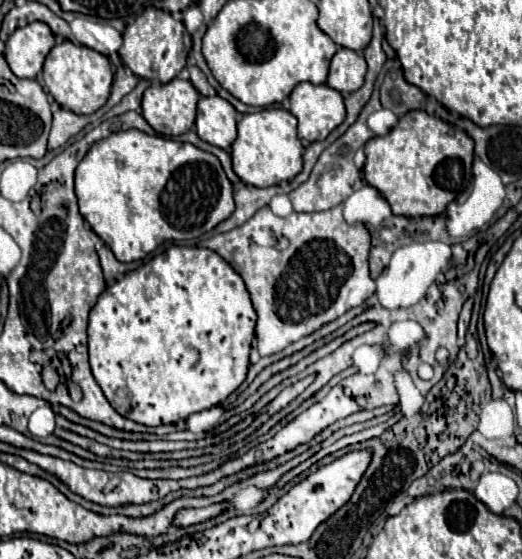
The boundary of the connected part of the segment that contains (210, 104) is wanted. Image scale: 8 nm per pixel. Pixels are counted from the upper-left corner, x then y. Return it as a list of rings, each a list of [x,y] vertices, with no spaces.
[[[199,98],[197,102],[197,124],[195,130],[201,140],[229,150],[237,138],[237,110],[223,98]]]

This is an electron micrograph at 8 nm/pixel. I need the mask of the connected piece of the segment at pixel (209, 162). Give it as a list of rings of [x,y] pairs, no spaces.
[[[139,130],[115,132],[109,138],[95,142],[75,170],[75,194],[83,218],[111,248],[119,262],[143,260],[167,240],[179,242],[199,238],[227,220],[235,210],[231,182],[213,154],[195,148],[193,144],[149,136]]]

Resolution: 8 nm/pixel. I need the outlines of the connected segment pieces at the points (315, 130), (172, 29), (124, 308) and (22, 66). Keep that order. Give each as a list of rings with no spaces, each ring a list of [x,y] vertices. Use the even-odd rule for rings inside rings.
[[[301,82],[295,86],[295,90],[291,92],[291,114],[299,120],[297,132],[299,138],[307,140],[307,142],[317,142],[317,140],[325,140],[343,120],[345,120],[345,104],[343,104],[343,96],[341,92],[333,90],[327,84],[311,84],[311,82]]]
[[[151,6],[143,10],[143,14],[137,16],[137,20],[123,32],[123,46],[119,50],[119,56],[133,74],[145,80],[157,80],[165,84],[171,82],[185,68],[189,50],[191,50],[191,36],[185,30],[183,22],[175,20],[169,12]]]
[[[171,246],[165,254],[155,256],[147,264],[142,264],[125,274],[121,280],[117,280],[113,286],[109,286],[97,300],[95,308],[89,314],[89,364],[91,372],[101,386],[105,398],[109,404],[125,418],[145,424],[145,426],[161,426],[161,424],[175,424],[177,420],[187,420],[191,414],[207,410],[211,406],[217,406],[223,402],[231,392],[235,392],[243,380],[247,378],[247,368],[249,368],[249,350],[251,342],[255,338],[255,322],[257,322],[257,312],[251,304],[251,296],[245,288],[243,278],[213,250],[207,248],[189,248],[189,246]]]
[[[31,22],[9,36],[5,60],[17,78],[37,78],[43,60],[53,46],[55,36],[51,28],[43,22]]]

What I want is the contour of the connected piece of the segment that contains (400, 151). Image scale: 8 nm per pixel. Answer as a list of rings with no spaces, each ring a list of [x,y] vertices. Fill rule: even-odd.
[[[423,110],[407,112],[387,136],[371,138],[365,144],[365,156],[363,178],[381,192],[395,216],[441,216],[471,184],[473,140],[463,130],[455,130]]]

